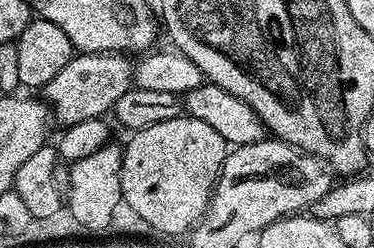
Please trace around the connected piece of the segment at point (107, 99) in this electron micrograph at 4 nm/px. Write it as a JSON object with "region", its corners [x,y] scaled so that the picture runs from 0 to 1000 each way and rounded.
{"region":[[[198,214],[195,238],[115,355],[115,395],[139,472],[163,488],[166,512],[211,500],[211,484],[243,484],[289,464],[305,419],[356,347],[358,254],[332,218]]]}

